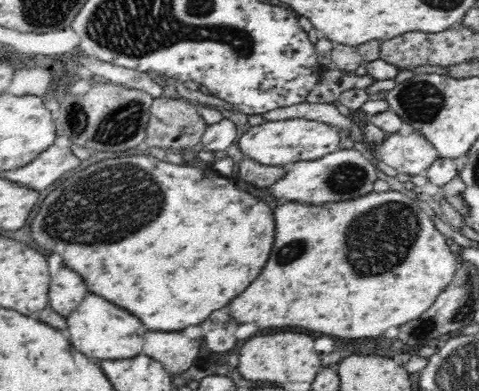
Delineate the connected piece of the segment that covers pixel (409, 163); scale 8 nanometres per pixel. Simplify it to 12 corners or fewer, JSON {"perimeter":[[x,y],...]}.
{"perimeter":[[416,130],[386,135],[379,160],[409,176],[440,158]]}

